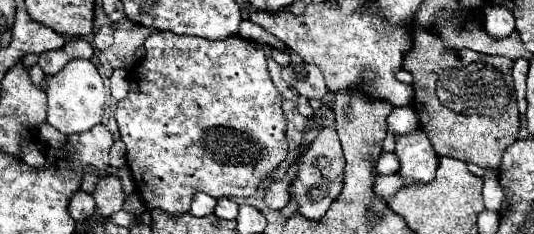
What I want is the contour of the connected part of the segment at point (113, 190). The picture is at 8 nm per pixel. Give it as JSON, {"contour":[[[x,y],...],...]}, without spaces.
{"contour":[[[117,173],[103,175],[96,184],[93,198],[96,204],[96,213],[100,216],[109,217],[119,211],[125,201],[121,177]]]}

